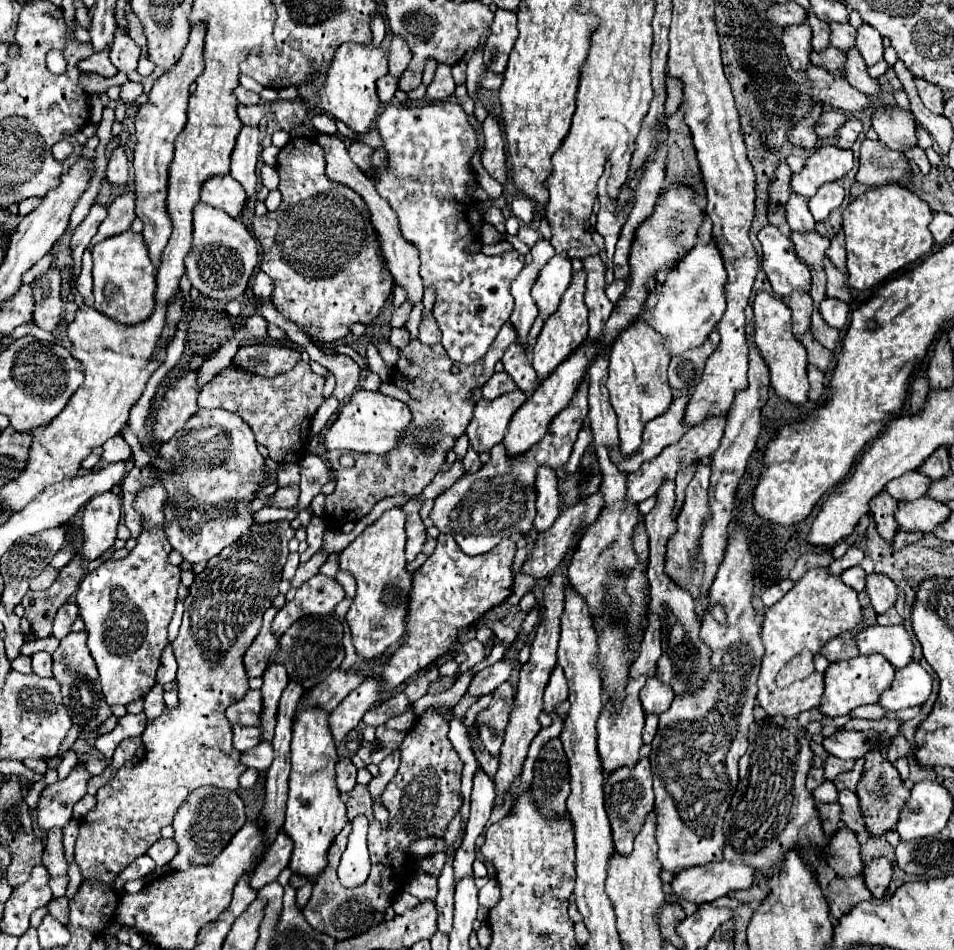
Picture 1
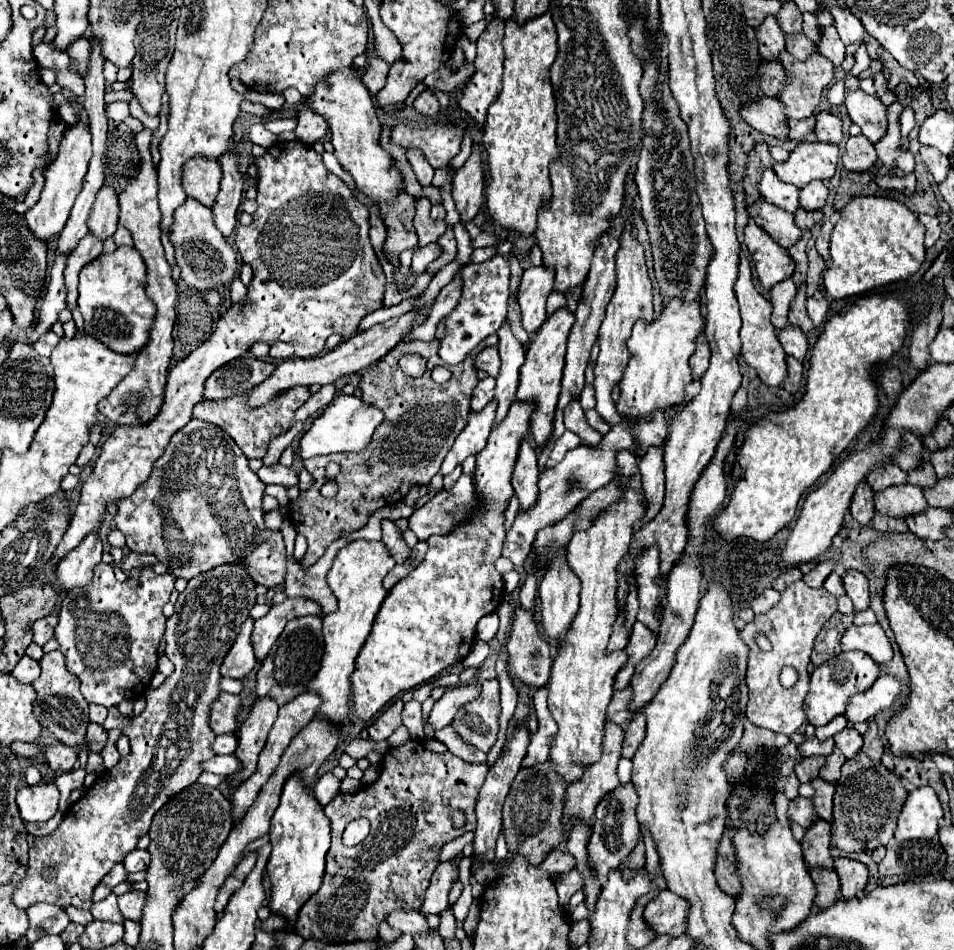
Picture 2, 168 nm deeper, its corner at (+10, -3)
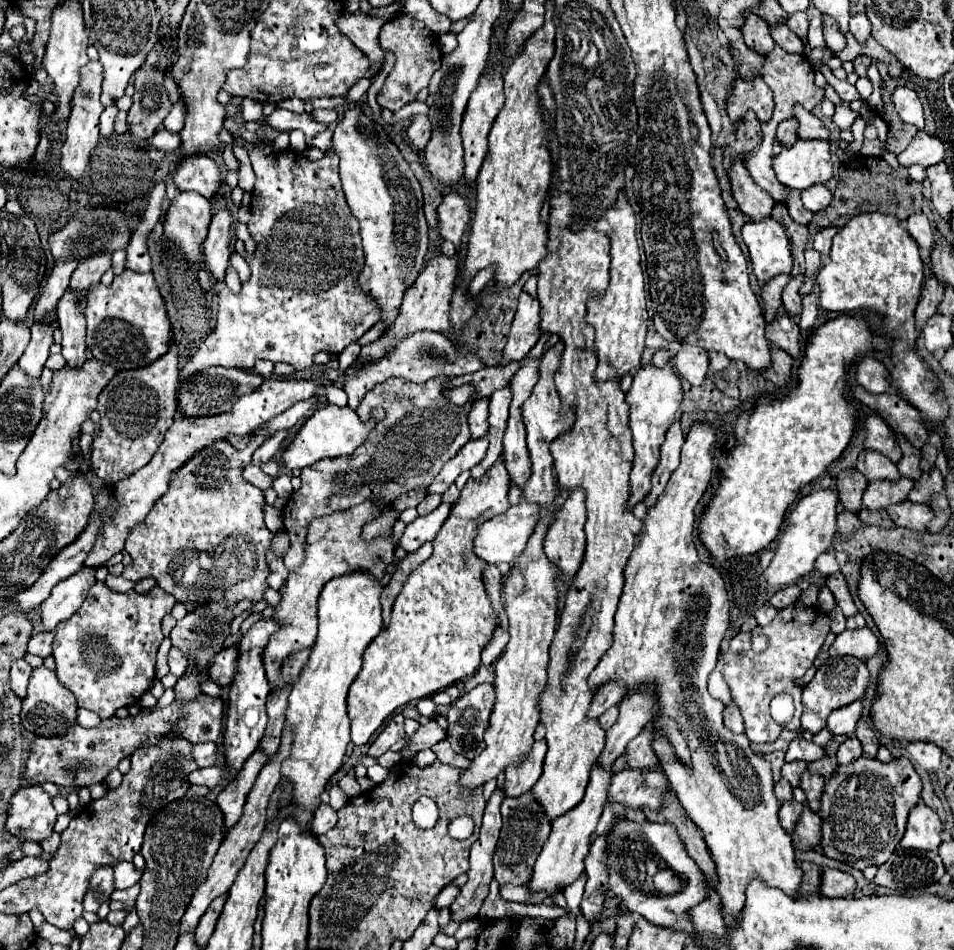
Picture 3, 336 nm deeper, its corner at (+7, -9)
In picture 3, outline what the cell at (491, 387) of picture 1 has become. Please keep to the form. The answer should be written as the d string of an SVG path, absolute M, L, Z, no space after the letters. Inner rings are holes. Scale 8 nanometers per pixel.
M478 397L472 403L472 409L468 413L468 423L470 423L472 439L486 435L488 431L488 399L486 397Z

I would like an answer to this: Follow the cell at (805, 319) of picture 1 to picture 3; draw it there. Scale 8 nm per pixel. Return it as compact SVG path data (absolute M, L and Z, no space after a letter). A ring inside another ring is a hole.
M776 275L772 281L768 281L762 287L762 299L764 299L764 315L766 321L772 323L776 319L778 309L782 307L782 291L788 285L790 275Z

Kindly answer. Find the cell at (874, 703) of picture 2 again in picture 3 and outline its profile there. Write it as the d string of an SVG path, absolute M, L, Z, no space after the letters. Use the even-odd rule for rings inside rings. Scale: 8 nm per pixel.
M856 701L852 705L846 705L844 709L838 709L836 713L832 713L832 717L828 717L826 727L834 735L840 735L840 733L850 735L856 731L856 723L860 717L862 717L862 701Z

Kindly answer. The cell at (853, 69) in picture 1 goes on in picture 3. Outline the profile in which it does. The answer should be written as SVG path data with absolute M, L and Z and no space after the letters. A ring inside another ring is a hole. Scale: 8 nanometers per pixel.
M822 15L822 21L824 21L824 41L826 41L826 47L828 47L828 51L832 55L836 55L836 53L840 53L846 47L846 39L838 33L836 21L832 21L830 17L824 17L824 15Z

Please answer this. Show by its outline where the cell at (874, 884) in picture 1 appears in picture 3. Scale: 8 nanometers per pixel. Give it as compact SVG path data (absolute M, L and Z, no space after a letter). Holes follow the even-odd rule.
M824 867L822 869L822 895L824 897L854 897L856 879L850 873Z

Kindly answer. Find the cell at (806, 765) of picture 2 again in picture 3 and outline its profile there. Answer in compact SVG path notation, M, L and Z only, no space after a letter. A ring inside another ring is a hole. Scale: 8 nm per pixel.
M806 761L786 763L786 765L782 767L782 777L786 777L786 779L792 783L792 787L798 787L800 777L802 777L804 771L808 771L808 763L806 763Z

